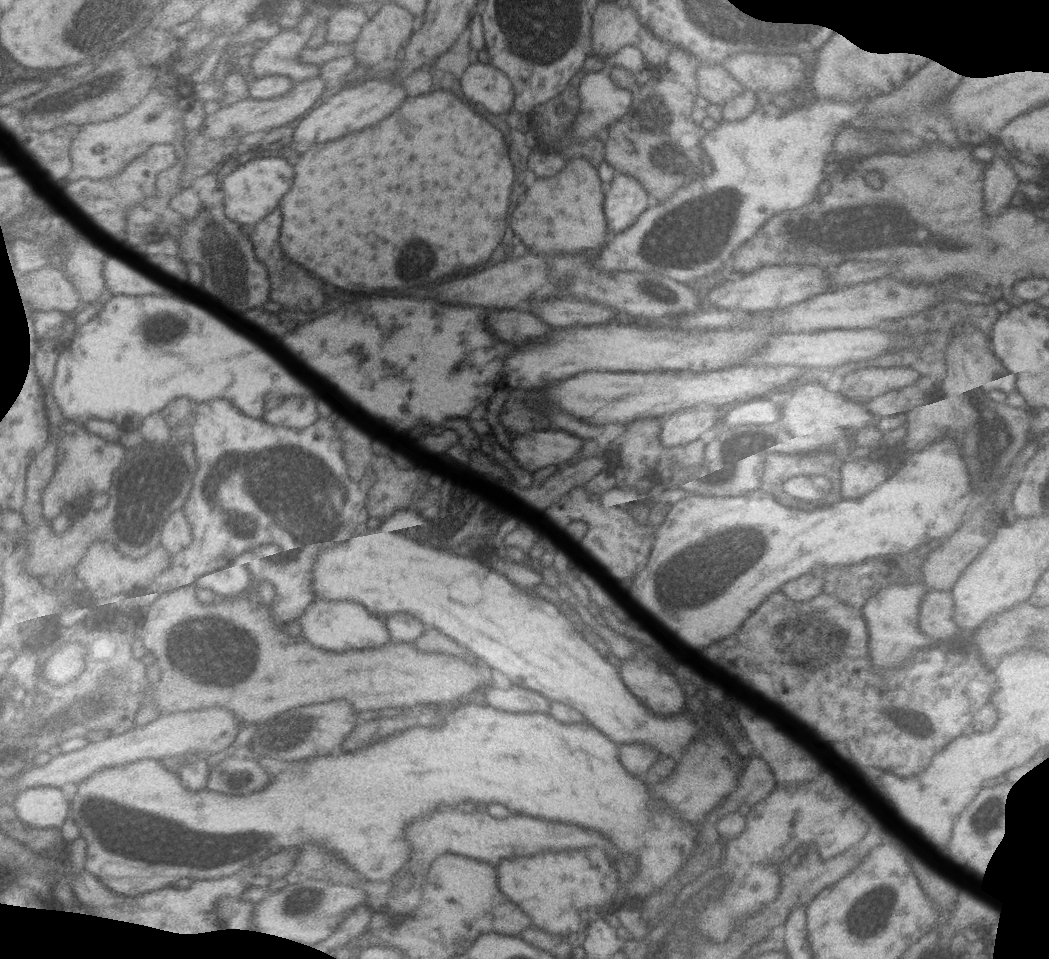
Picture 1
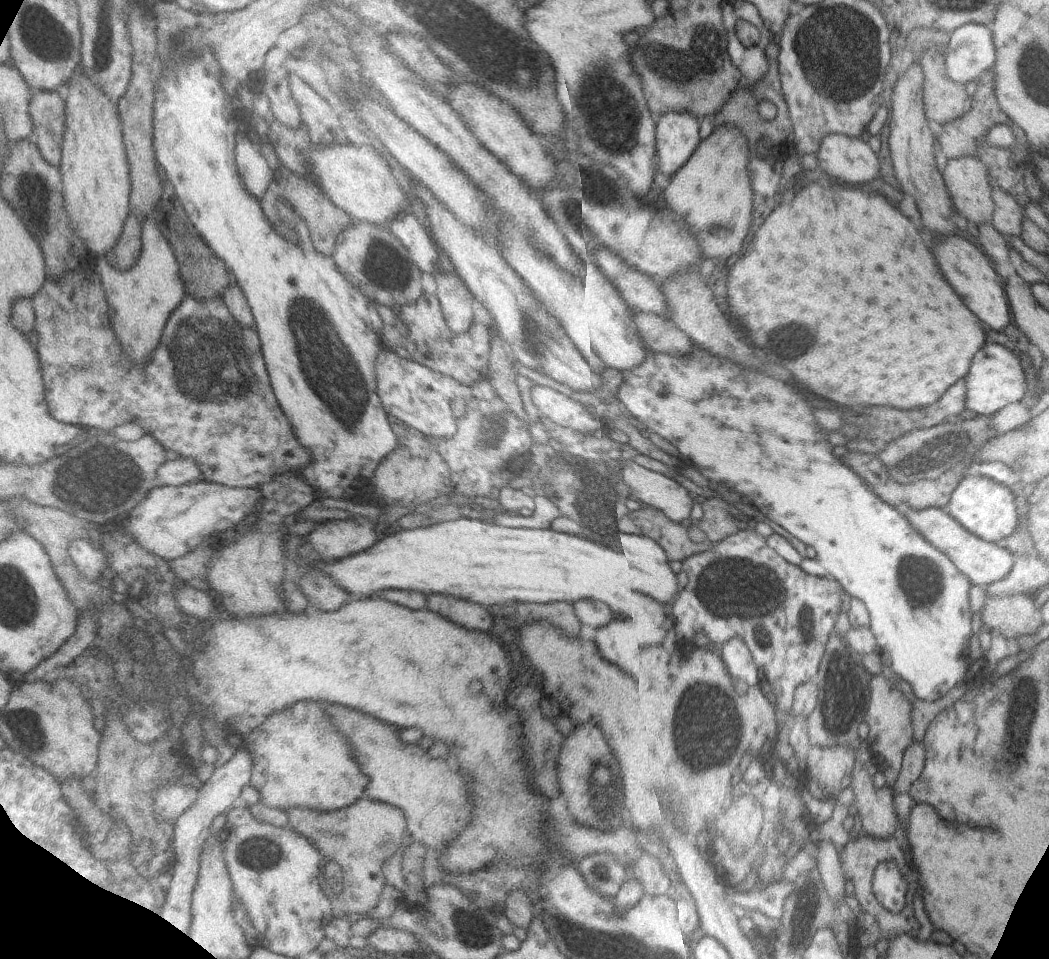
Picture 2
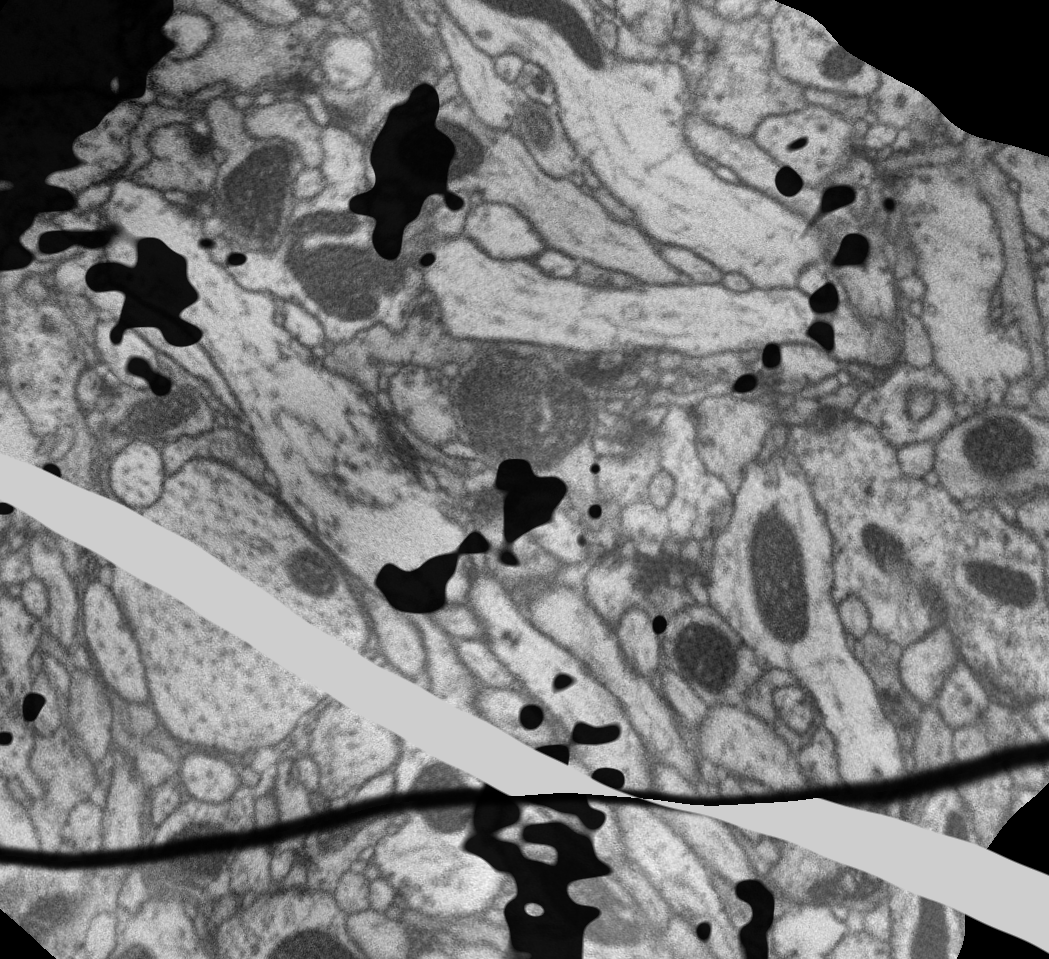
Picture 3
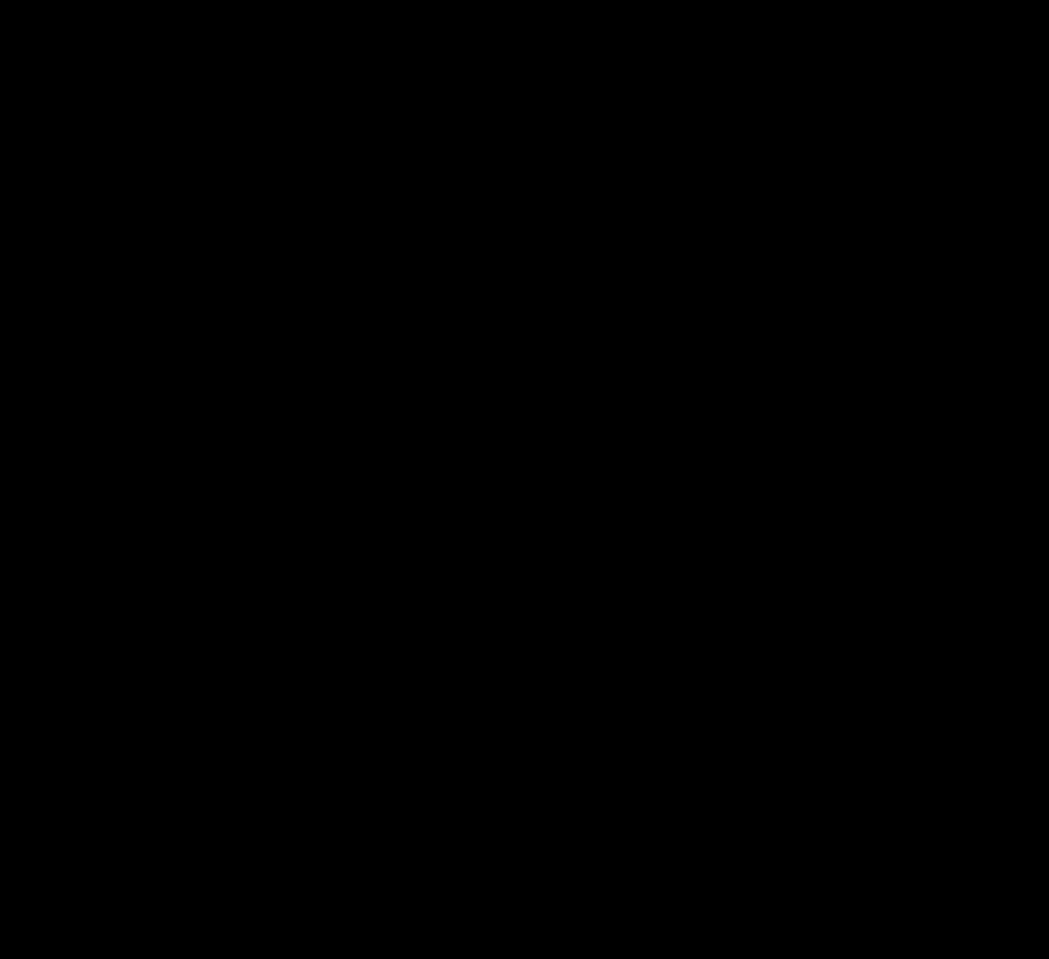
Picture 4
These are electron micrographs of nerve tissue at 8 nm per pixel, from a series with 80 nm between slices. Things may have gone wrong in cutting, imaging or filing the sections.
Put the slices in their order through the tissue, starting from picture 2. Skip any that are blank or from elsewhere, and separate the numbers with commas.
2, 1, 3

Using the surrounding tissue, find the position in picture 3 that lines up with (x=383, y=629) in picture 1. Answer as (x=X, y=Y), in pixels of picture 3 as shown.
(x=542, y=255)

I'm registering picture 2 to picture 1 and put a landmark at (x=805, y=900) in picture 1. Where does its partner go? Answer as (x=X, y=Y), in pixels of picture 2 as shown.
(x=79, y=624)

